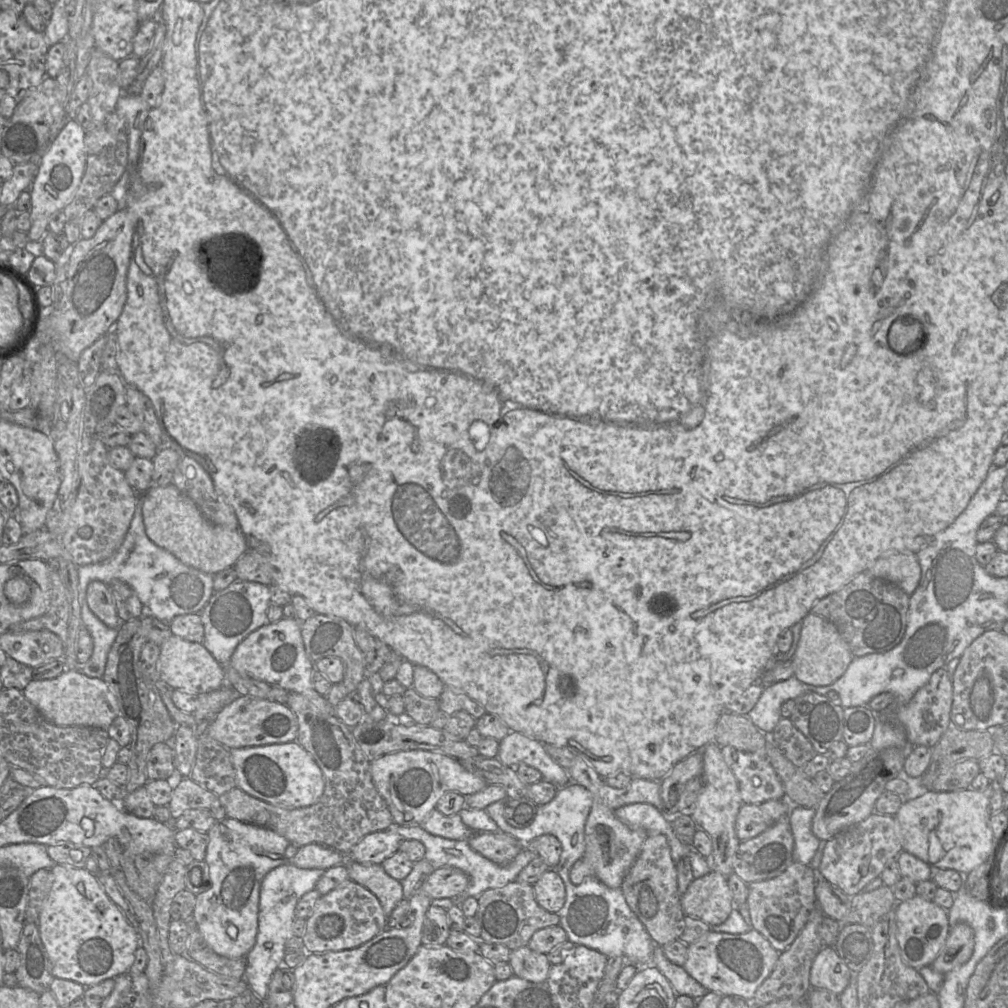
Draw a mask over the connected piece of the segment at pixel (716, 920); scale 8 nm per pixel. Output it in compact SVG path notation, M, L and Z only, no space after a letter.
M716 871L694 879L681 895L680 904L685 915L710 927L723 923L735 907L727 877Z

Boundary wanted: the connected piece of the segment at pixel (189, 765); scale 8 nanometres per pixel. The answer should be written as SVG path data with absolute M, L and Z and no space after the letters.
M177 725L173 739L170 742L174 750L174 766L184 778L190 778L198 747L198 736L194 727Z

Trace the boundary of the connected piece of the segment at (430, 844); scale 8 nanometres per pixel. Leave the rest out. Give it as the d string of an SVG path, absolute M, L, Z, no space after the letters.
M393 824L391 830L398 833L403 839L414 839L422 842L426 848L425 859L434 869L445 866L456 867L463 870L469 876L469 884L464 892L464 897L473 896L478 898L484 891L492 888L502 888L510 882L516 880L519 872L537 855L528 847L520 850L517 856L506 866L500 866L485 858L473 850L468 840L451 840L430 834L421 826L401 826Z

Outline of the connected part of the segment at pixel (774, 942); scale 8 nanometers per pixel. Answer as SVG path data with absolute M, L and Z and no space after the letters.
M793 862L779 876L748 884L747 905L752 929L758 931L778 952L785 951L805 926L816 906L814 894L817 871Z

